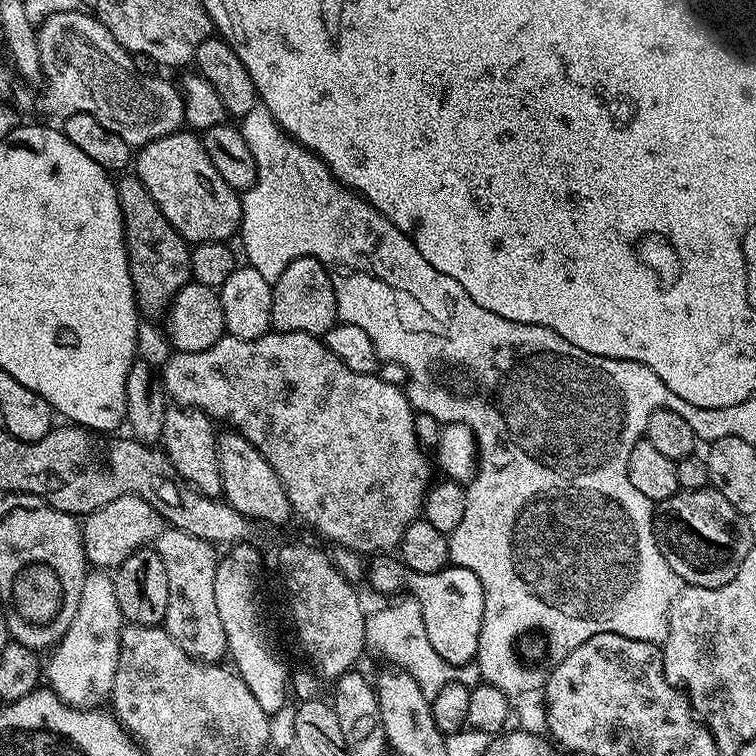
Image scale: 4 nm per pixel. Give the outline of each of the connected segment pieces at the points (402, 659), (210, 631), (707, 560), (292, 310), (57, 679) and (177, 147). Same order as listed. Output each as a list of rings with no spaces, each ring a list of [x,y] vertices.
[[[408,598],[401,604],[392,604],[389,608],[380,608],[377,612],[369,611],[364,621],[364,639],[369,649],[385,656],[389,665],[414,678],[428,698],[435,696],[442,686],[457,679],[458,668],[442,658],[430,644],[423,622],[422,606],[415,598]]]
[[[168,526],[155,533],[154,551],[158,558],[162,558],[162,566],[166,566],[166,582],[170,590],[163,627],[172,641],[190,654],[190,658],[201,660],[203,664],[220,664],[228,656],[228,643],[214,602],[217,549],[202,538],[194,538],[194,534]]]
[[[690,488],[673,494],[655,505],[652,528],[670,570],[678,574],[685,585],[697,588],[717,588],[742,566],[742,558],[754,547],[752,528],[745,517],[717,488]]]
[[[309,256],[291,260],[272,284],[272,328],[278,332],[305,332],[323,337],[336,323],[336,299],[327,270]]]
[[[92,570],[82,582],[82,598],[78,598],[78,614],[66,630],[66,634],[55,645],[53,654],[46,660],[46,680],[51,691],[55,692],[69,708],[91,709],[100,699],[105,699],[116,677],[120,635],[126,621],[118,606],[116,581],[107,571]]]
[[[181,130],[158,138],[154,142],[143,145],[134,156],[134,175],[146,186],[150,198],[162,210],[164,217],[170,222],[174,230],[189,245],[195,246],[202,242],[228,242],[237,235],[240,226],[240,202],[241,197],[237,189],[232,188],[226,182],[222,182],[222,174],[214,170],[210,158],[204,149],[203,139],[195,131]]]

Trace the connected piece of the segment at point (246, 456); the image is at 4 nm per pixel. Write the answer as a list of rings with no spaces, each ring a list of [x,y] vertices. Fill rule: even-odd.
[[[235,430],[220,432],[216,441],[216,457],[220,463],[220,486],[223,499],[238,514],[250,522],[261,520],[264,524],[284,524],[293,515],[292,504],[286,490],[280,485],[278,474],[262,458],[260,451]]]

